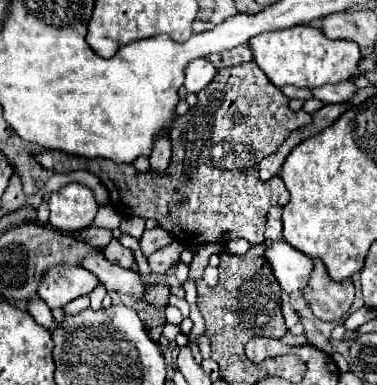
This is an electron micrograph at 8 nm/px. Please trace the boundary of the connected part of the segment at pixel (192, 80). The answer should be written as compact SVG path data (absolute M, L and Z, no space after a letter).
M198 59L198 61L190 61L184 69L184 87L188 93L198 93L202 91L216 75L216 69L210 61L206 59Z

